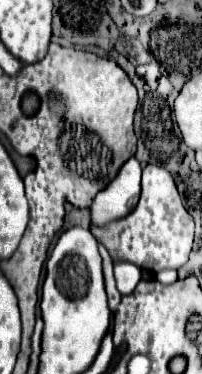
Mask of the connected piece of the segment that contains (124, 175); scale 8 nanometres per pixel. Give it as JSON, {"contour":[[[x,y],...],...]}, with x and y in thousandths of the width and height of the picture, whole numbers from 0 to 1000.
{"contour":[[[663,417],[634,422],[535,503],[475,519],[446,551],[455,604],[515,610],[525,599],[634,578],[673,556],[693,529],[693,455],[693,433]]]}

